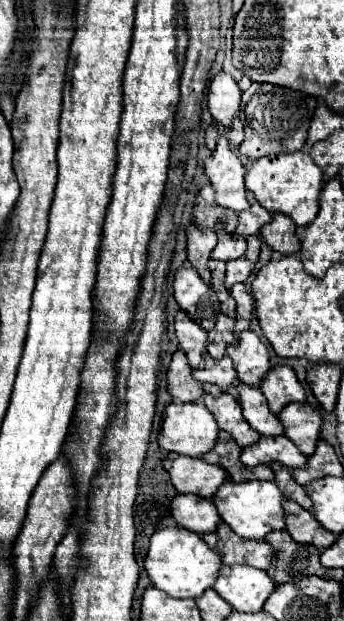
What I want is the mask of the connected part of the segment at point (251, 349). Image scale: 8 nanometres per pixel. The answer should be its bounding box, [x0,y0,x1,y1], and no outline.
[226,331,270,387]

